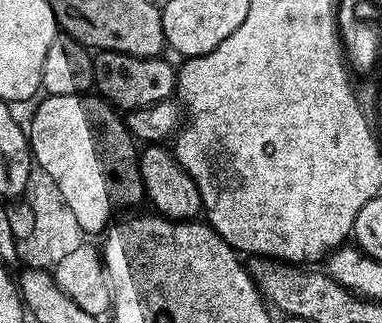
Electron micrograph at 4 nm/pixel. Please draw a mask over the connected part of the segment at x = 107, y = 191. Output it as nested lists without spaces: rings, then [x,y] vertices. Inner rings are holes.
[[[97,94],[46,95],[43,100],[30,119],[30,127],[28,123],[28,142],[33,162],[38,169],[52,177],[61,202],[70,207],[84,232],[105,232],[108,224],[115,218],[114,210],[118,203],[134,203],[138,198],[143,198],[142,175],[138,171],[140,151],[136,141],[126,128],[123,116]],[[78,179],[91,179],[98,184],[95,187],[78,188]]]

